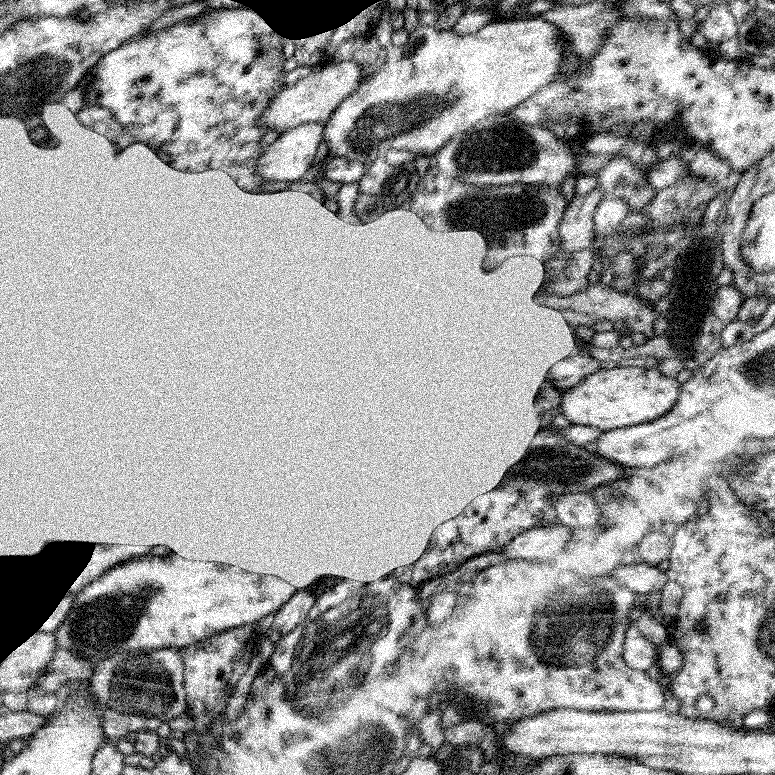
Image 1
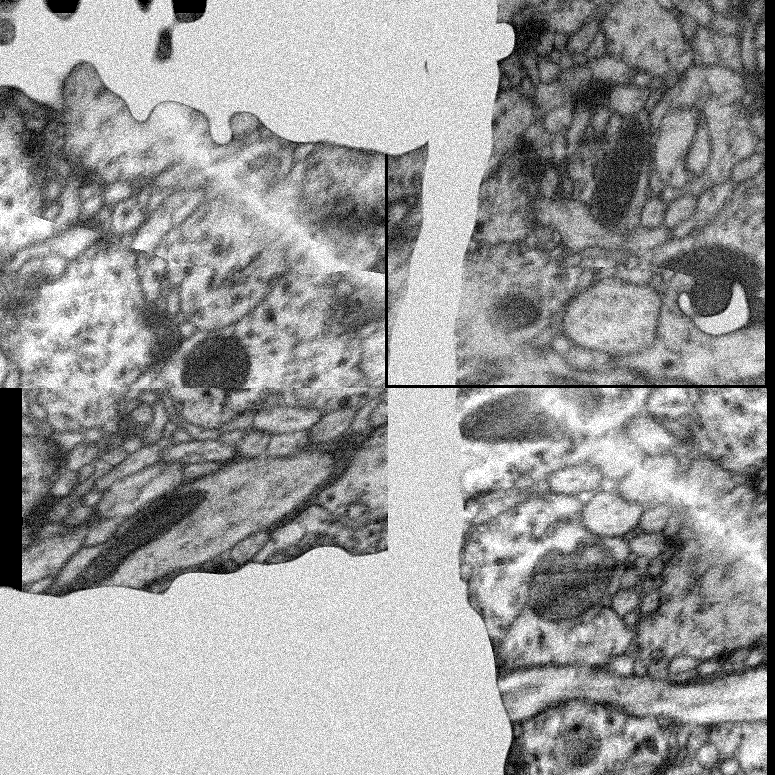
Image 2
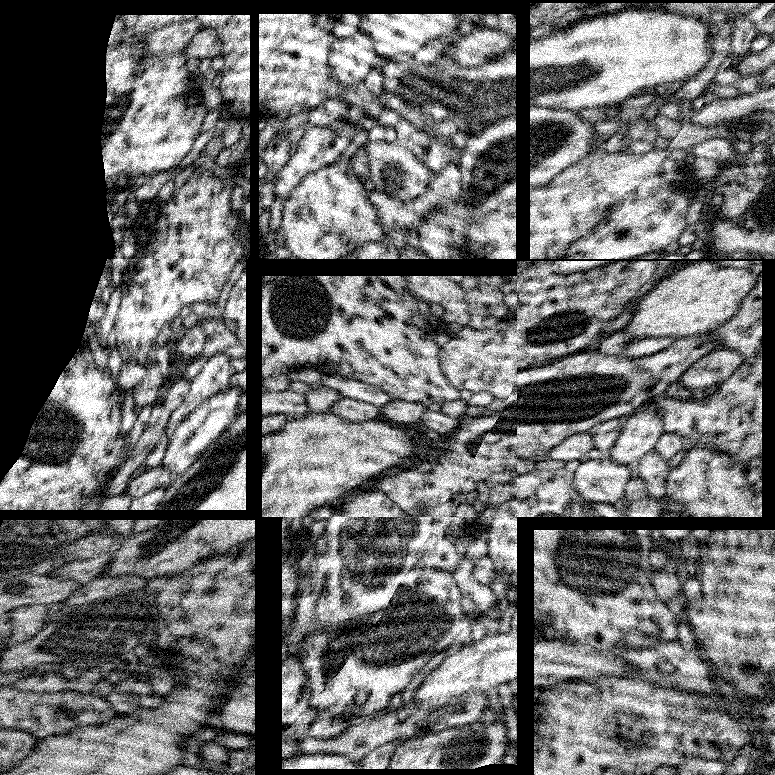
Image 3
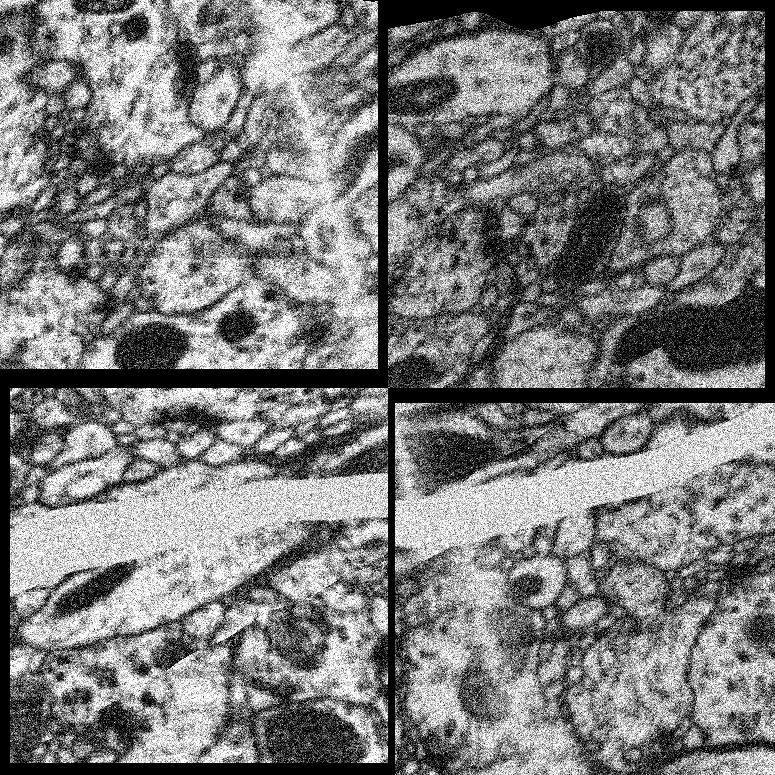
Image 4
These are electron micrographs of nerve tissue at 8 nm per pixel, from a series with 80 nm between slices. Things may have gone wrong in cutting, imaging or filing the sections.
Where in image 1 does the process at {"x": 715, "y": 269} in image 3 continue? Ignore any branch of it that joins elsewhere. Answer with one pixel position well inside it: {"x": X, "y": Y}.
{"x": 626, "y": 397}

